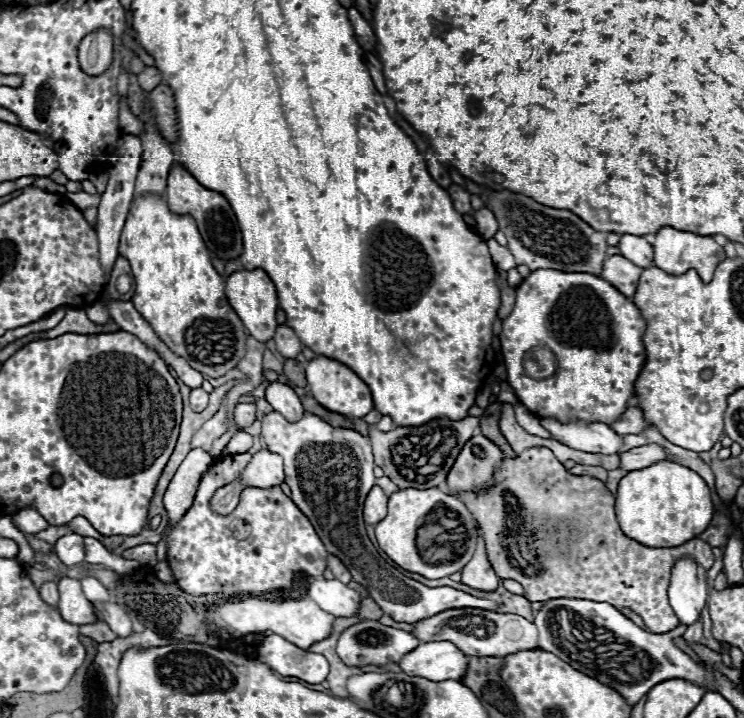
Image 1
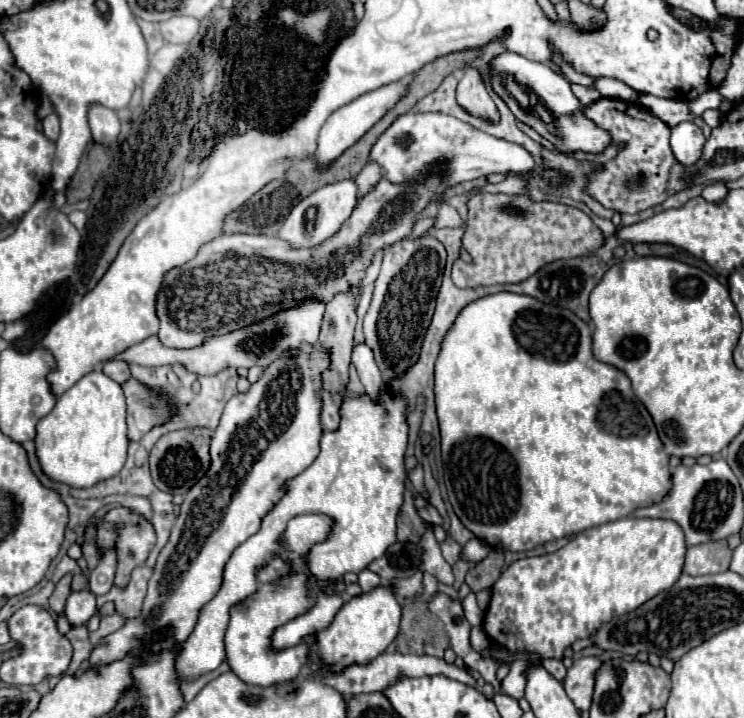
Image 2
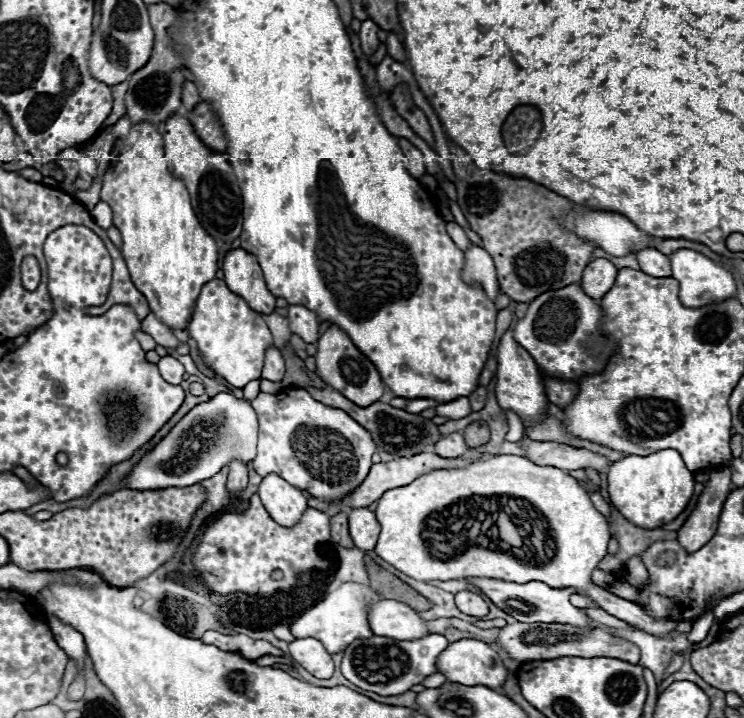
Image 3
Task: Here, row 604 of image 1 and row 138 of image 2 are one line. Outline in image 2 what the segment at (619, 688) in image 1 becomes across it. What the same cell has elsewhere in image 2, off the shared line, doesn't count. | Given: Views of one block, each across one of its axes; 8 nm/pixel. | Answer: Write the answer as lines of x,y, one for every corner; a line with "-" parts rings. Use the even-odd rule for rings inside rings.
504,52
492,60
492,86
520,122
536,130
544,140
552,142
562,154
600,154
612,142
604,128
600,128
594,120
588,120
584,104
580,104
570,84
548,64
528,60
514,52

